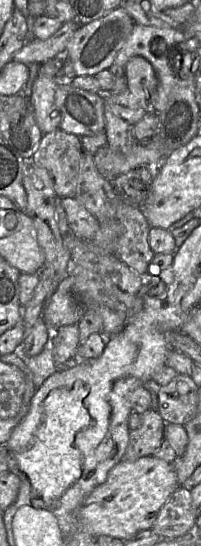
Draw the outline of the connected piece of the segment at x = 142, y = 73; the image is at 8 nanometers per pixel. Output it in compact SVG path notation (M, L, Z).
M134 56L125 65L127 88L124 92L113 94L111 91L100 90L99 94L108 102L121 118L134 125L140 121L146 113L151 111L151 97L156 91L158 79L152 64L142 56Z

